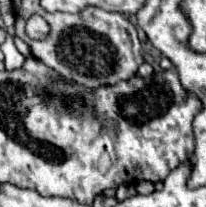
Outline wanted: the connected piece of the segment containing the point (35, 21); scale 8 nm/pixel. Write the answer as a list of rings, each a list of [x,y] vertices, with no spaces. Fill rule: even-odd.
[[[32,16],[26,24],[26,32],[30,34],[30,38],[42,38],[48,34],[48,24],[42,16]]]

